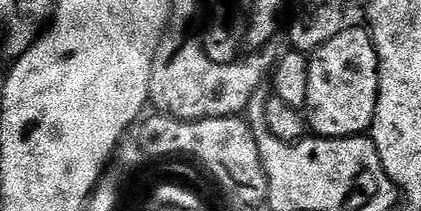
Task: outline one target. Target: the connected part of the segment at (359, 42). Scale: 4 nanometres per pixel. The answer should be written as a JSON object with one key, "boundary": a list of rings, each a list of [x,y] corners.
{"boundary":[[[366,28],[336,29],[309,57],[307,125],[321,138],[358,138],[371,129],[379,95],[379,53]]]}

